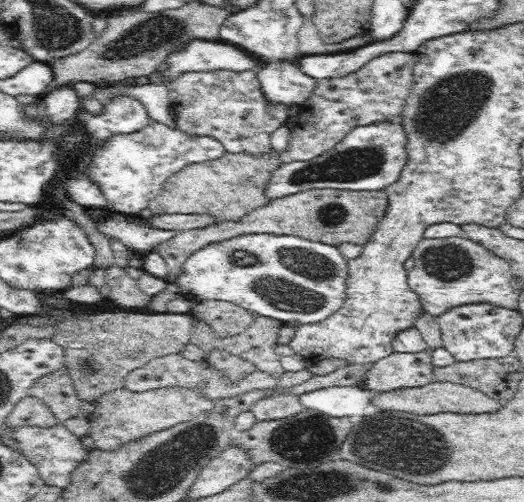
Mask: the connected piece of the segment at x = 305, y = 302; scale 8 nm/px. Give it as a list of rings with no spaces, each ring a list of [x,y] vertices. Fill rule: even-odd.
[[[248,233],[206,245],[194,252],[173,278],[183,296],[196,301],[229,301],[255,314],[280,320],[293,327],[324,321],[336,313],[347,296],[347,259],[337,246],[302,239],[295,235]]]

